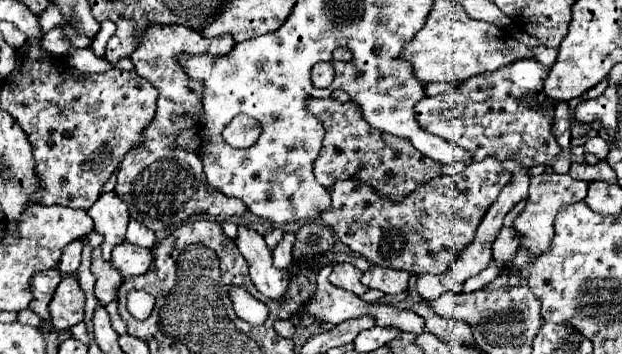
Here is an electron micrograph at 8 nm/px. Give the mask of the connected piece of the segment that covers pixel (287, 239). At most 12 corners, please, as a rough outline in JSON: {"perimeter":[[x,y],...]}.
{"perimeter":[[286,233],[274,249],[278,269],[292,265],[294,235]]}

